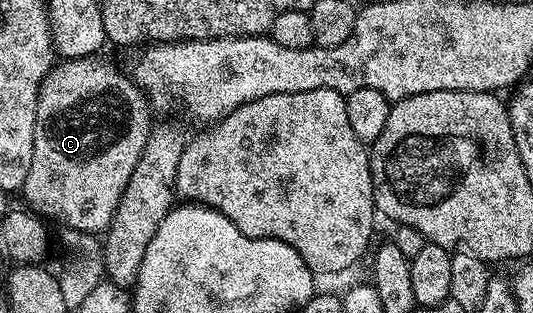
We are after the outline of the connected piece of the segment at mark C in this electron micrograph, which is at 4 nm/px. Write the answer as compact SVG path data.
M101 56L58 61L43 80L39 92L35 156L31 156L31 168L23 187L24 205L34 215L46 219L61 217L70 230L94 236L108 230L119 208L123 188L127 188L127 180L131 180L131 172L135 172L135 164L143 156L143 144L147 144L149 131L155 125L154 119L149 119L149 105L150 99L132 77L104 62Z

